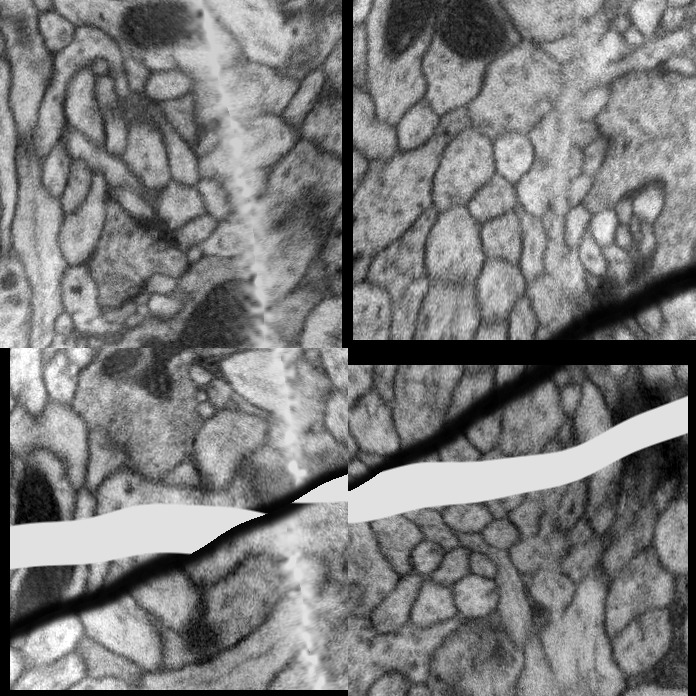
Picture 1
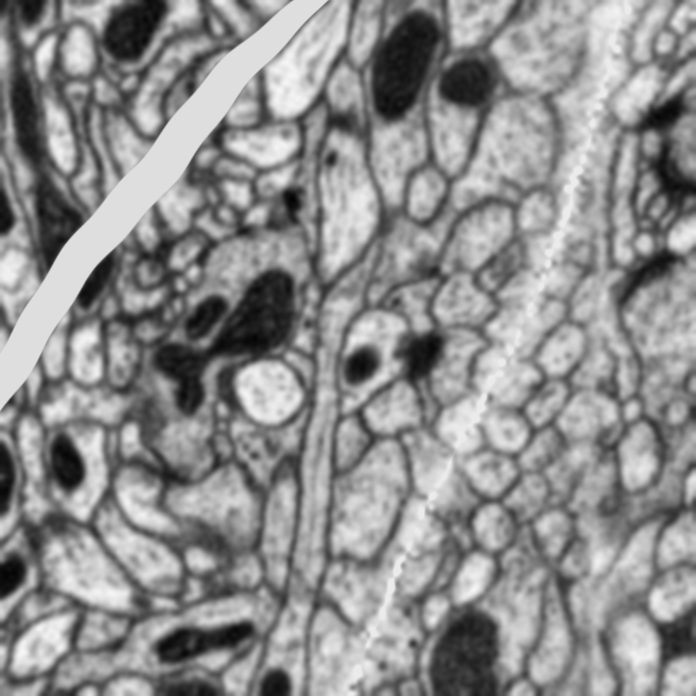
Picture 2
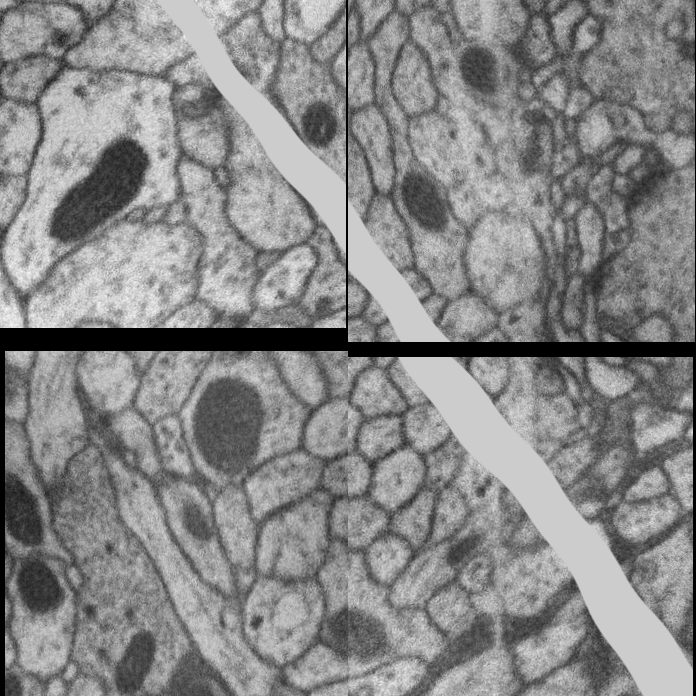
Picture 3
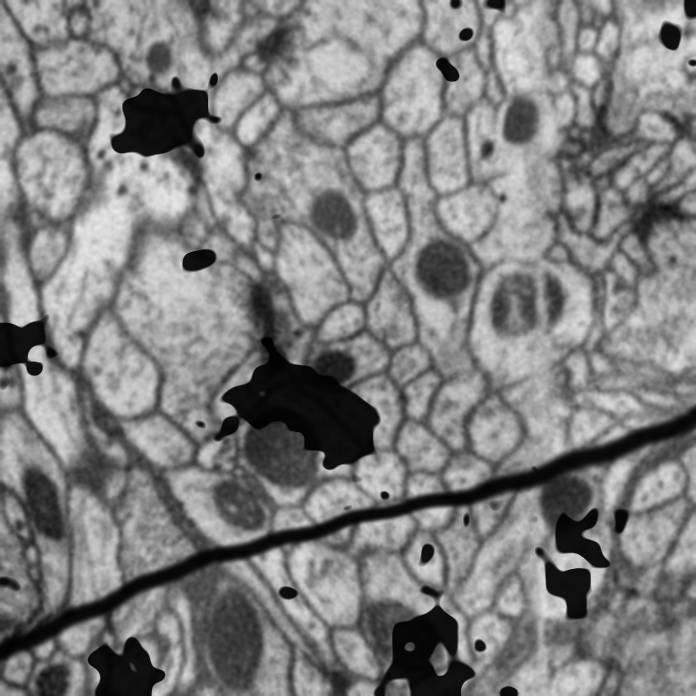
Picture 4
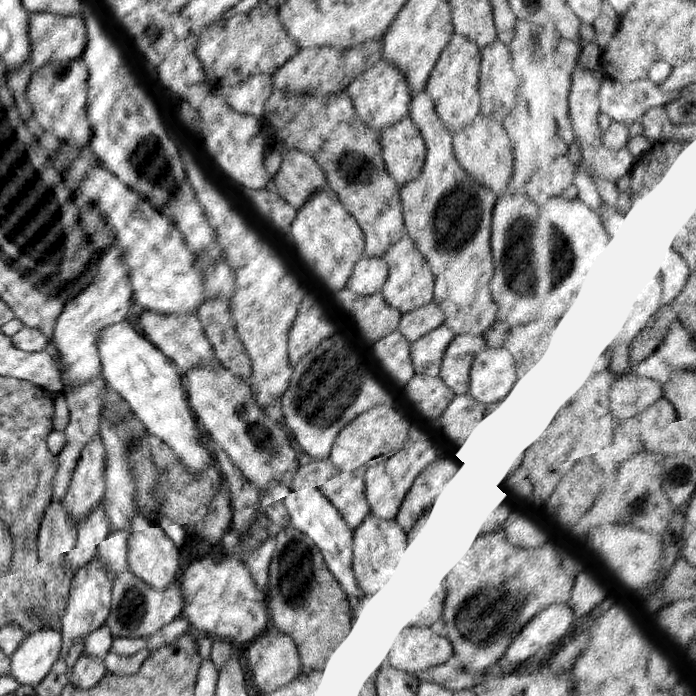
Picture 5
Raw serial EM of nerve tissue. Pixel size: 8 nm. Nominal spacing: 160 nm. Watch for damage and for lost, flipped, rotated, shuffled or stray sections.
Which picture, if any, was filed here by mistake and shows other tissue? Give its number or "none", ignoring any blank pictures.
none

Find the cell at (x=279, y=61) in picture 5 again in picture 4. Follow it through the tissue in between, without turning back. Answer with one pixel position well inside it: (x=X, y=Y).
(x=234, y=93)

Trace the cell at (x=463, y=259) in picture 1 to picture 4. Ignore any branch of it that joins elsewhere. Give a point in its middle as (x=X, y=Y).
(x=333, y=367)

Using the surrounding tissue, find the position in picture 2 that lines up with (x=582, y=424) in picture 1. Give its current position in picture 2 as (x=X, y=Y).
(x=638, y=433)

